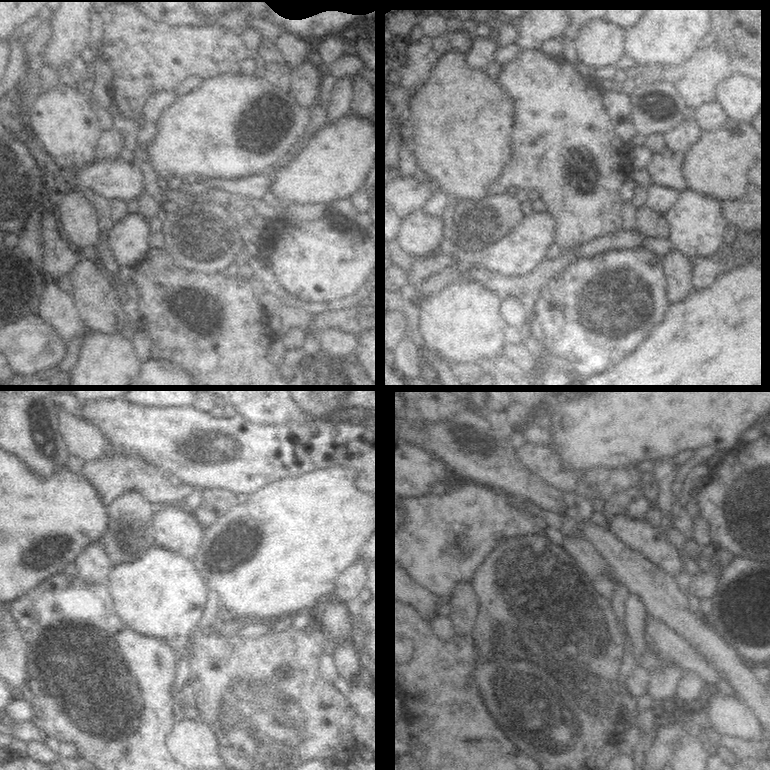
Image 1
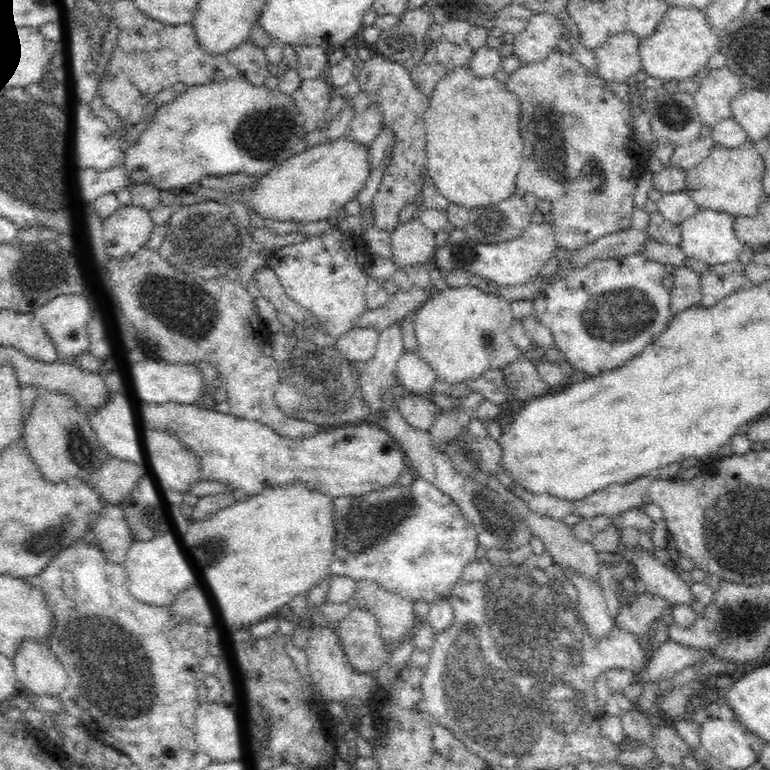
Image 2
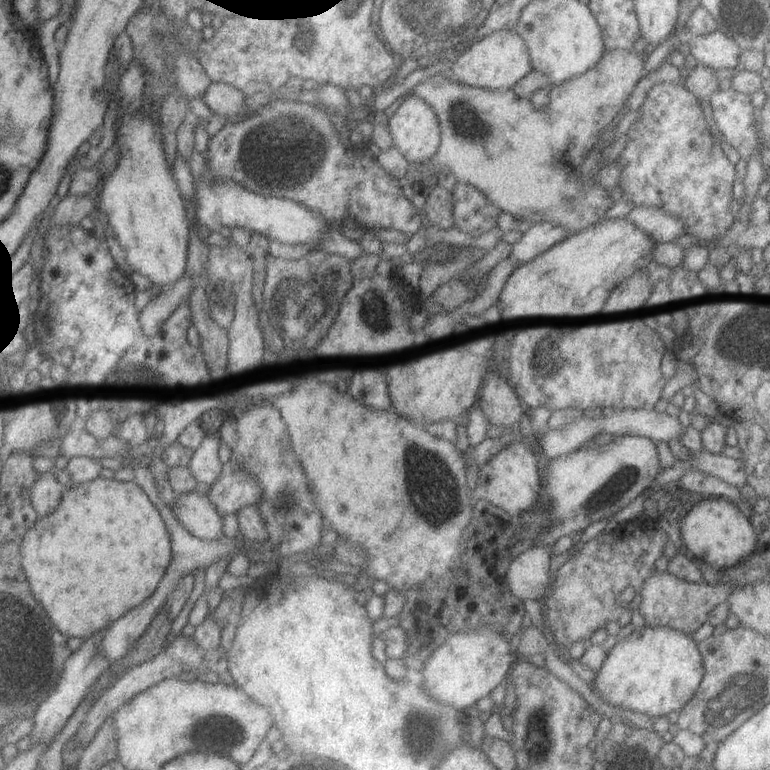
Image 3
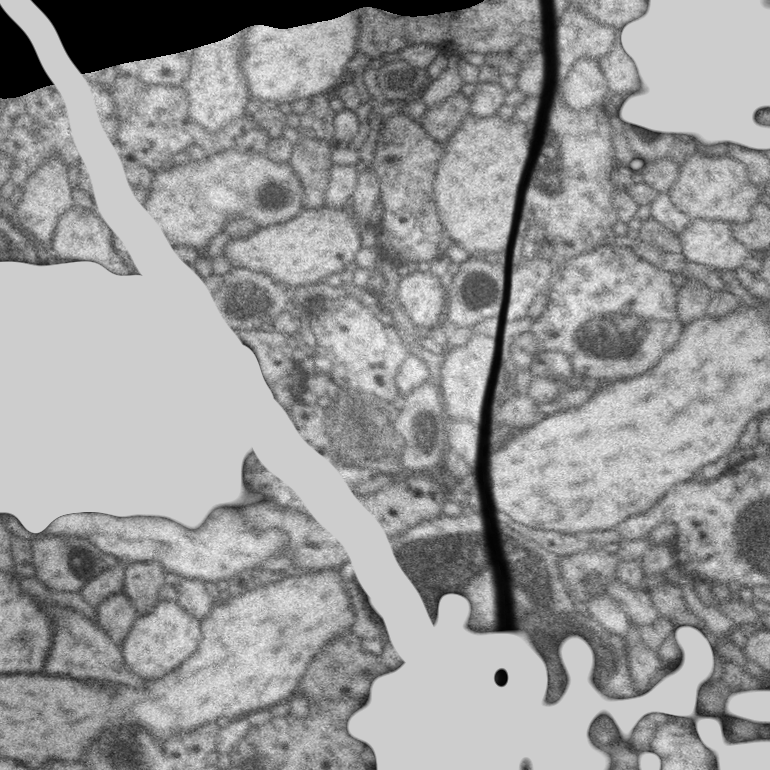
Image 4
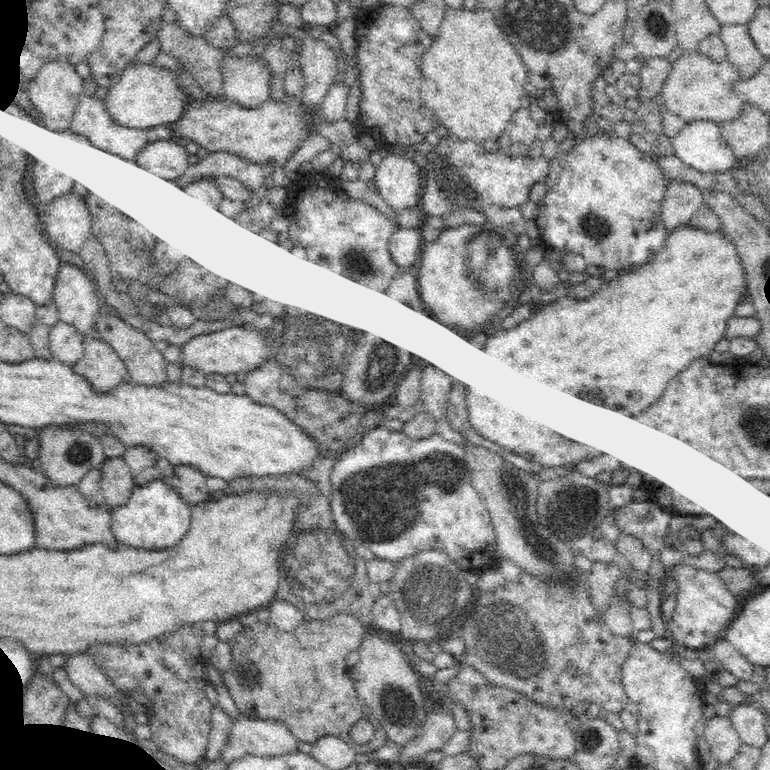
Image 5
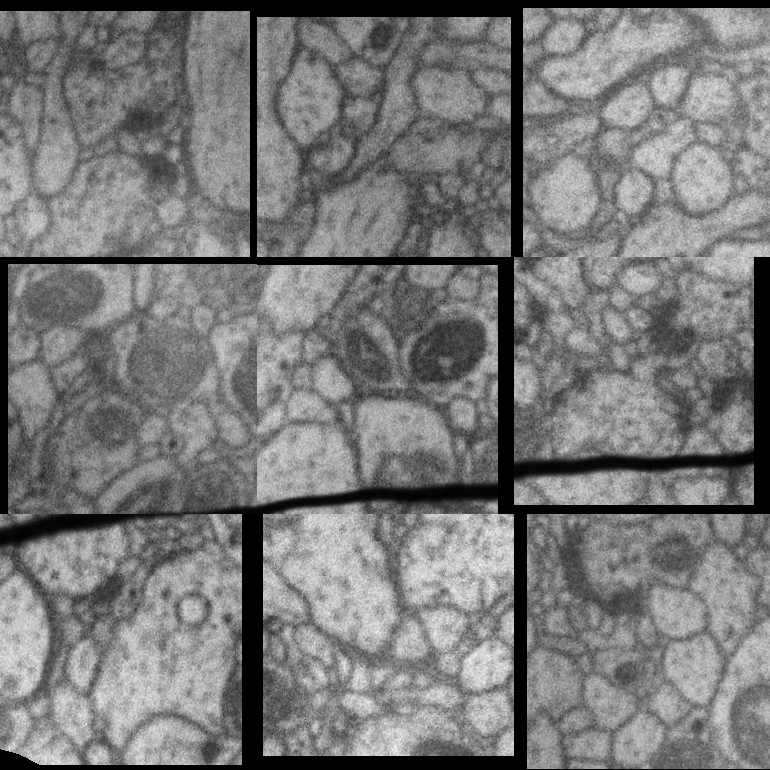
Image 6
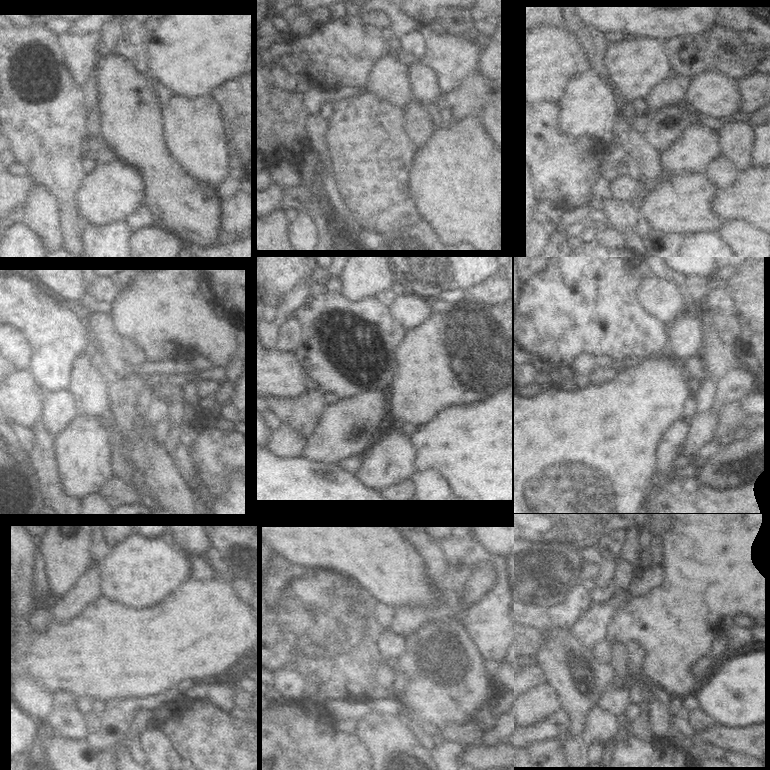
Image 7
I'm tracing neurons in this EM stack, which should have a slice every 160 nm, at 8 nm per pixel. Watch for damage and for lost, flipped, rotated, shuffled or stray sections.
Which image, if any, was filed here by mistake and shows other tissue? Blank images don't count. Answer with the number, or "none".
3

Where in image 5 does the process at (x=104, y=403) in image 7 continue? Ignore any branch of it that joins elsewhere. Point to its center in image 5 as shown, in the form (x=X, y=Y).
(x=76, y=299)

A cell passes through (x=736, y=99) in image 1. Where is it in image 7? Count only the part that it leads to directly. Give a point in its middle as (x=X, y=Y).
(x=712, y=93)

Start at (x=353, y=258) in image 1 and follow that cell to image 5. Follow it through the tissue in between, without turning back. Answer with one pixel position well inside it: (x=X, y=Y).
(x=344, y=238)

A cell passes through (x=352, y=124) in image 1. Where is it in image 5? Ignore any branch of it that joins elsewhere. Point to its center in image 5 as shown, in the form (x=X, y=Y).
(x=270, y=134)

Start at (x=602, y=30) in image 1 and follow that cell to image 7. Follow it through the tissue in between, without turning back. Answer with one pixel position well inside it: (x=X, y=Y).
(x=588, y=108)

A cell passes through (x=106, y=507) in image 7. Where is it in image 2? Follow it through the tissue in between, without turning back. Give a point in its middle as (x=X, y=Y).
(x=114, y=541)

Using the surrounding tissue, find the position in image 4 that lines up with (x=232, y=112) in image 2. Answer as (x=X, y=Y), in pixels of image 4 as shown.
(x=246, y=165)

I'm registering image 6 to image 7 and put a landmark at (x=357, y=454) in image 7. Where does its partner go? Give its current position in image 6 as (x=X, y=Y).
(x=331, y=333)

